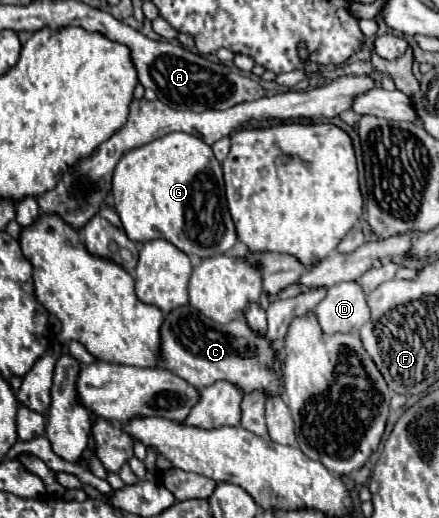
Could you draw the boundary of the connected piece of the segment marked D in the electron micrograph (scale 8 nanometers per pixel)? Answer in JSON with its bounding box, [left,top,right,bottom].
[316,282,370,334]

